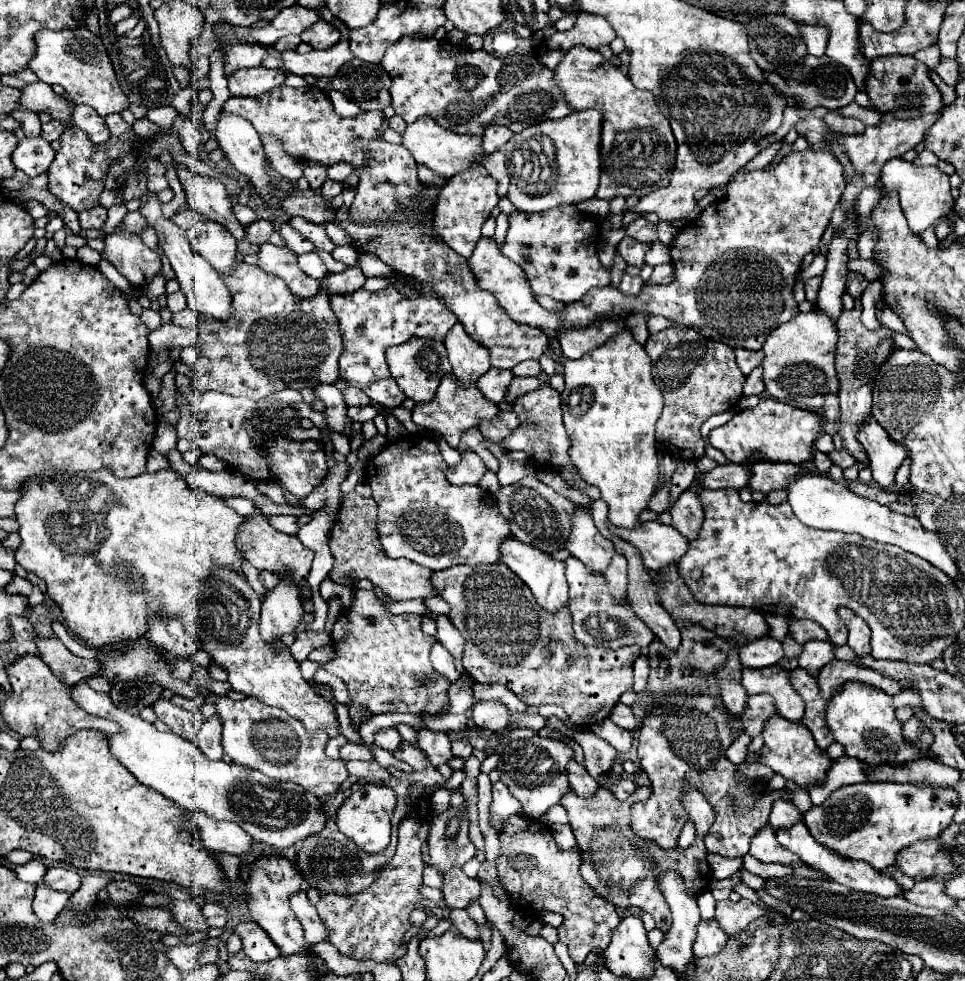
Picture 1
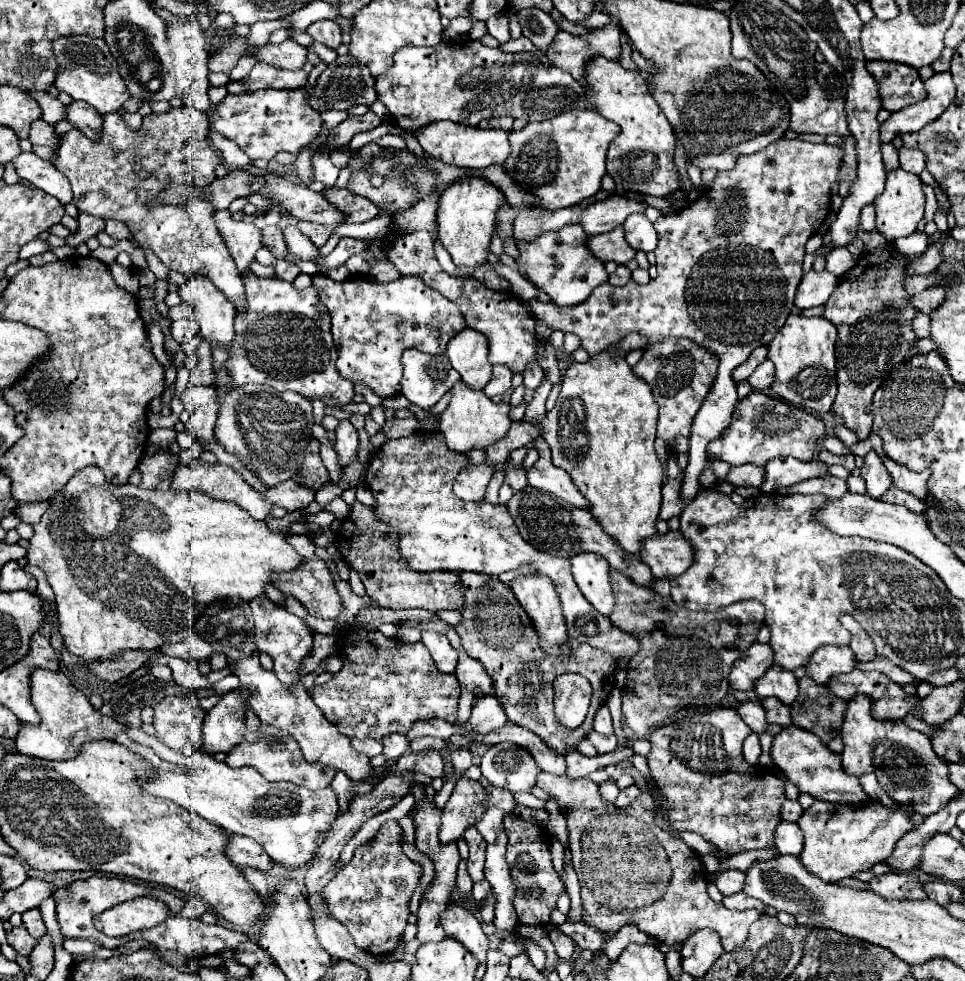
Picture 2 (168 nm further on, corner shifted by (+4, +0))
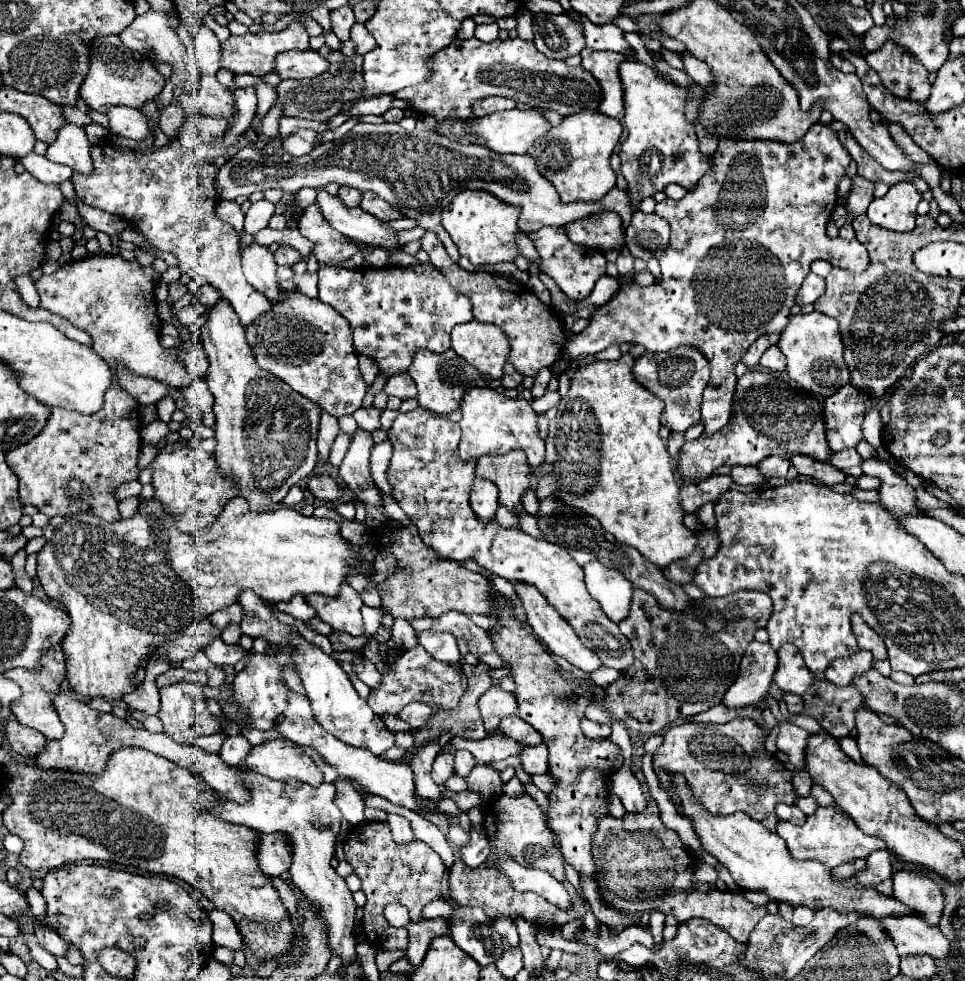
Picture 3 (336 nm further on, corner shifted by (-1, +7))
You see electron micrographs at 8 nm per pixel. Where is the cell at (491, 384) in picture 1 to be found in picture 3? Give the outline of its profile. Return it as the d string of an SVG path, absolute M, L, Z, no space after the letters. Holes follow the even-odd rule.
M507 363L507 365L505 365L503 379L501 379L501 385L503 385L505 389L515 389L515 387L521 383L521 379L523 379L523 375L517 373L517 369L515 369L511 363Z

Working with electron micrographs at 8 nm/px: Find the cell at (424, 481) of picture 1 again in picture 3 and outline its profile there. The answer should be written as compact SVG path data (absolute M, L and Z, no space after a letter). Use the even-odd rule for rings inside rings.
M417 407L411 413L399 415L393 421L393 427L389 429L393 457L387 467L387 481L393 489L395 501L401 505L401 509L411 519L411 523L417 525L423 543L427 547L431 547L437 553L437 557L449 557L453 561L473 559L481 567L493 571L499 577L505 577L507 581L523 581L523 583L535 585L547 597L547 601L559 611L559 615L563 619L567 619L567 623L575 629L577 637L591 651L597 653L597 657L601 659L601 663L605 667L613 667L617 671L625 671L627 667L631 667L633 665L633 649L629 645L629 639L619 631L617 623L613 623L613 621L609 621L609 617L605 617L605 613L601 611L597 601L587 593L585 581L583 581L583 569L569 557L569 553L565 549L561 549L559 545L553 545L545 539L535 539L535 537L527 535L525 531L521 531L519 527L501 527L495 519L489 521L489 525L485 525L483 521L477 521L477 515L473 513L473 509L469 505L469 491L471 491L469 487L473 485L473 479L475 479L477 461L461 461L461 457L457 457L459 435L461 435L459 423L431 417L431 413L423 407Z

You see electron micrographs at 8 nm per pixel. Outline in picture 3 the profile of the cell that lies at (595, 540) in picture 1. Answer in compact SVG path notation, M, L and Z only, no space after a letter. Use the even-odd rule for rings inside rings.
M589 561L583 569L587 591L601 605L605 615L615 623L625 619L629 615L633 585L623 577L623 573L607 569L599 561Z

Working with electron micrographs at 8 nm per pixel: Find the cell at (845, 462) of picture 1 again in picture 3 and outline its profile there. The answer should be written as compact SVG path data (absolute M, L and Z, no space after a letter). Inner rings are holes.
M843 449L841 453L831 453L829 455L829 463L833 467L841 469L841 471L847 471L847 469L851 469L855 465L861 465L863 459L861 459L861 455L855 449Z

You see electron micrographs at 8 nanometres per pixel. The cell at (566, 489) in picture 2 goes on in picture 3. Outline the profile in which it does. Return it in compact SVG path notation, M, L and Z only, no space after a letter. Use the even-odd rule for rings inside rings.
M471 387L465 393L461 403L463 419L461 425L461 441L459 441L459 455L461 459L479 459L481 455L493 453L501 455L511 449L523 449L527 453L529 465L539 467L545 463L545 443L537 435L537 413L531 409L531 401L525 399L511 399L503 393L497 393L491 387Z

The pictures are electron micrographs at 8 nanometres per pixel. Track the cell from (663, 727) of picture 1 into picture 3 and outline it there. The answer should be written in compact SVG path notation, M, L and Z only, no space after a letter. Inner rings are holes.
M733 719L725 725L687 721L685 725L673 727L665 733L663 745L653 755L653 765L663 767L667 773L683 773L689 789L693 789L693 797L705 803L705 809L711 809L711 813L731 815L735 811L743 811L761 825L765 825L769 831L775 831L779 823L775 815L775 805L793 803L797 799L797 793L791 785L791 771L765 751L763 733L753 719Z

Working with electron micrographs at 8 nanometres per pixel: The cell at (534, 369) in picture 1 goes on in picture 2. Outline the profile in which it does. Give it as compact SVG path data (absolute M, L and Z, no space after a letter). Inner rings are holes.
M532 364L532 368L528 368L528 372L524 372L524 386L530 390L536 390L540 386L544 378L544 370L540 368L540 364Z

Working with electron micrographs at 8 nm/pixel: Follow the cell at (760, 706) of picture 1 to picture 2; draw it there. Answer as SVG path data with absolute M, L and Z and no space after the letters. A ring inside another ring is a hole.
M764 698L762 706L766 710L768 722L770 724L780 724L780 726L790 726L790 706L786 706L784 702L780 702L778 698Z

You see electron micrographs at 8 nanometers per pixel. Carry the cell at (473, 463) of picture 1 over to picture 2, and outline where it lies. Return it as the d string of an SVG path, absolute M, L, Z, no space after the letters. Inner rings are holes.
M468 466L466 472L462 472L456 478L454 484L454 492L458 498L466 500L466 502L484 502L484 494L486 494L486 486L492 478L492 468L476 468L476 466Z

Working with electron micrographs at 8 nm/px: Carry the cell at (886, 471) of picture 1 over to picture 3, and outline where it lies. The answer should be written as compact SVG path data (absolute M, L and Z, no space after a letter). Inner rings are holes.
M863 461L861 469L865 475L881 479L881 487L877 489L877 493L885 509L893 509L897 515L921 513L915 507L915 493L911 485L899 473L895 473L885 461Z

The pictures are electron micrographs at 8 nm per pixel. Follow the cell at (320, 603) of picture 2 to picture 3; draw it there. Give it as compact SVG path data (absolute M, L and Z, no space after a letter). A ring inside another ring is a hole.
M347 583L341 585L341 597L325 597L321 593L313 593L305 597L305 601L335 631L349 635L363 635L363 621L361 621L363 601L359 593L351 589Z

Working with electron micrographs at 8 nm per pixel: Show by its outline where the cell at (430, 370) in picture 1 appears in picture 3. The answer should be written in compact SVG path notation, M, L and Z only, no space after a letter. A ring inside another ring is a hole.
M417 349L413 363L407 371L411 375L411 379L415 381L417 389L419 389L419 405L435 411L435 413L449 413L453 409L459 407L461 397L465 393L465 385L469 381L475 381L481 377L481 373L477 369L473 369L465 359L461 359L455 351L445 351L445 353L429 353L425 349Z

